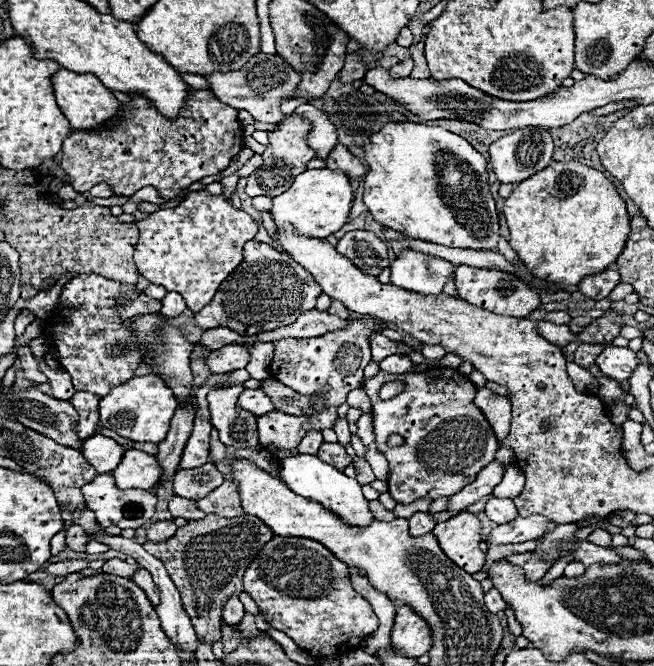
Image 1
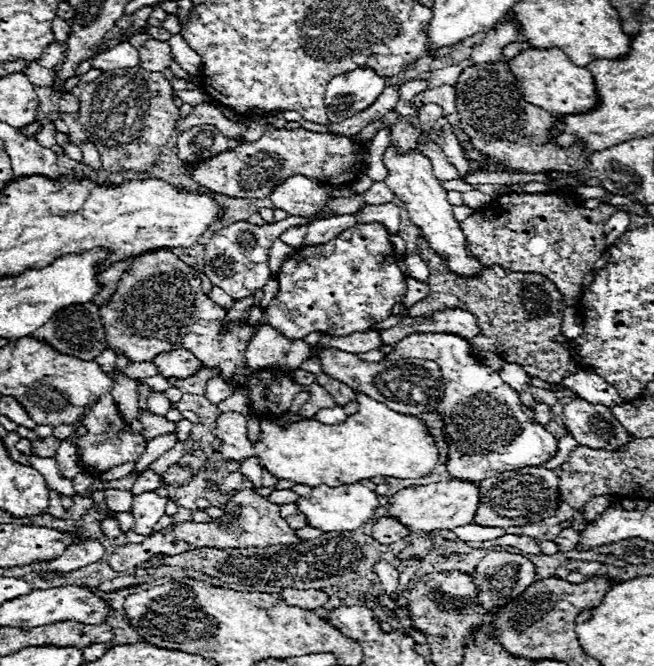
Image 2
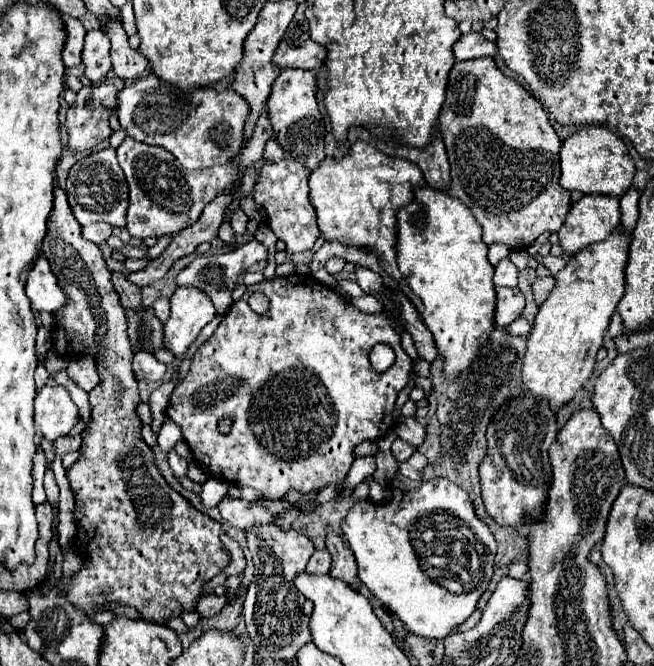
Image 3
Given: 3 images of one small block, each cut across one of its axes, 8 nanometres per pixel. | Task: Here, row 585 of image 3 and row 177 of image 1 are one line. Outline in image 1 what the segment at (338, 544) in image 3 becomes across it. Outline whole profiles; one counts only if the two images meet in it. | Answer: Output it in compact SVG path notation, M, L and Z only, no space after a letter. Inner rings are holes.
M336 144L336 148L330 152L326 166L328 166L330 170L344 172L344 174L350 176L350 178L362 178L362 176L366 174L366 170L364 170L364 166L360 164L360 160L354 158L354 156L348 152L348 148L344 148L342 144Z

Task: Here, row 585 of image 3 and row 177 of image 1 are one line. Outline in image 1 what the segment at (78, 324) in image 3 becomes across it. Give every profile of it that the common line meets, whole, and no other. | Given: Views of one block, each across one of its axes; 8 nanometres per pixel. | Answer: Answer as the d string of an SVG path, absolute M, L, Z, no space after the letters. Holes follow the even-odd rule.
M188 88L188 96L184 106L178 112L178 118L170 120L162 116L152 100L140 96L140 94L126 94L126 102L120 104L118 114L102 124L96 130L74 130L64 138L62 146L62 160L60 166L70 176L70 184L76 192L90 192L92 186L106 182L114 194L118 196L132 196L144 186L154 186L158 194L170 202L176 198L186 196L188 186L192 182L198 182L210 174L220 174L232 158L244 148L242 142L242 124L238 120L236 108L230 108L214 98L208 90L196 90Z

